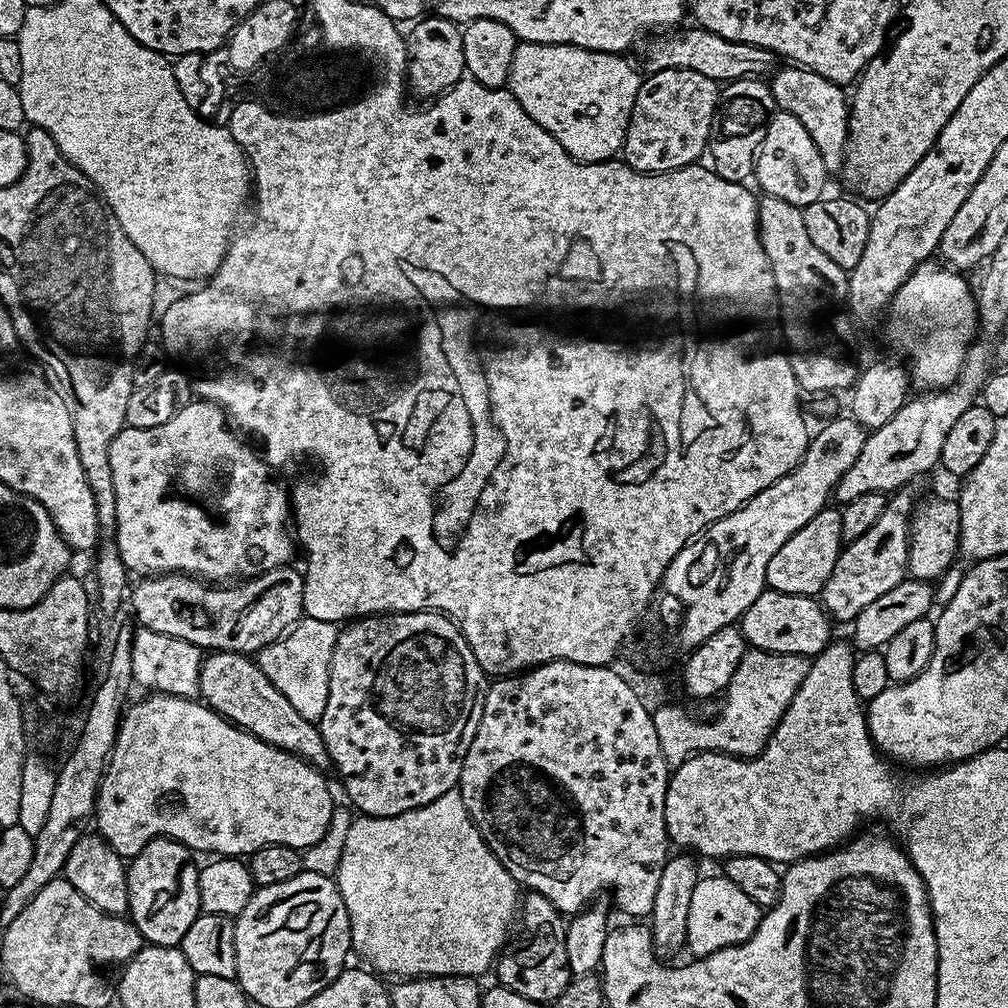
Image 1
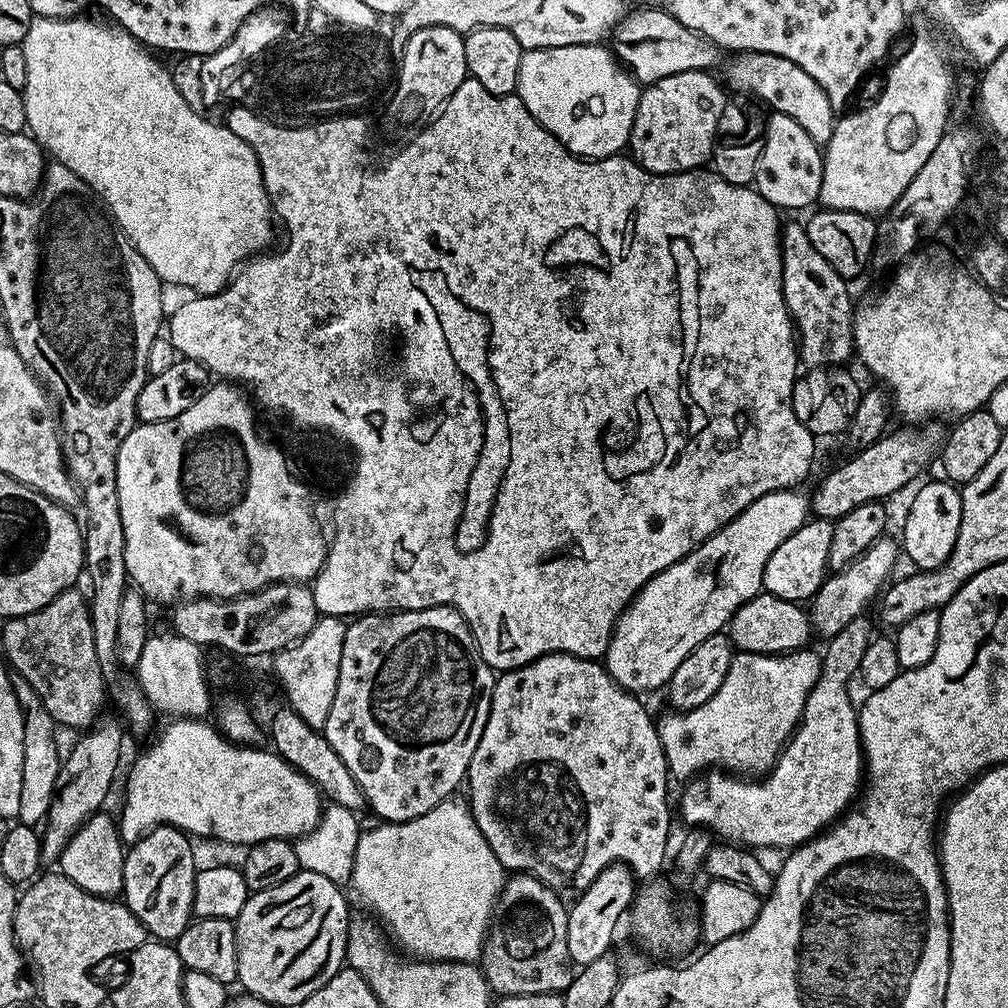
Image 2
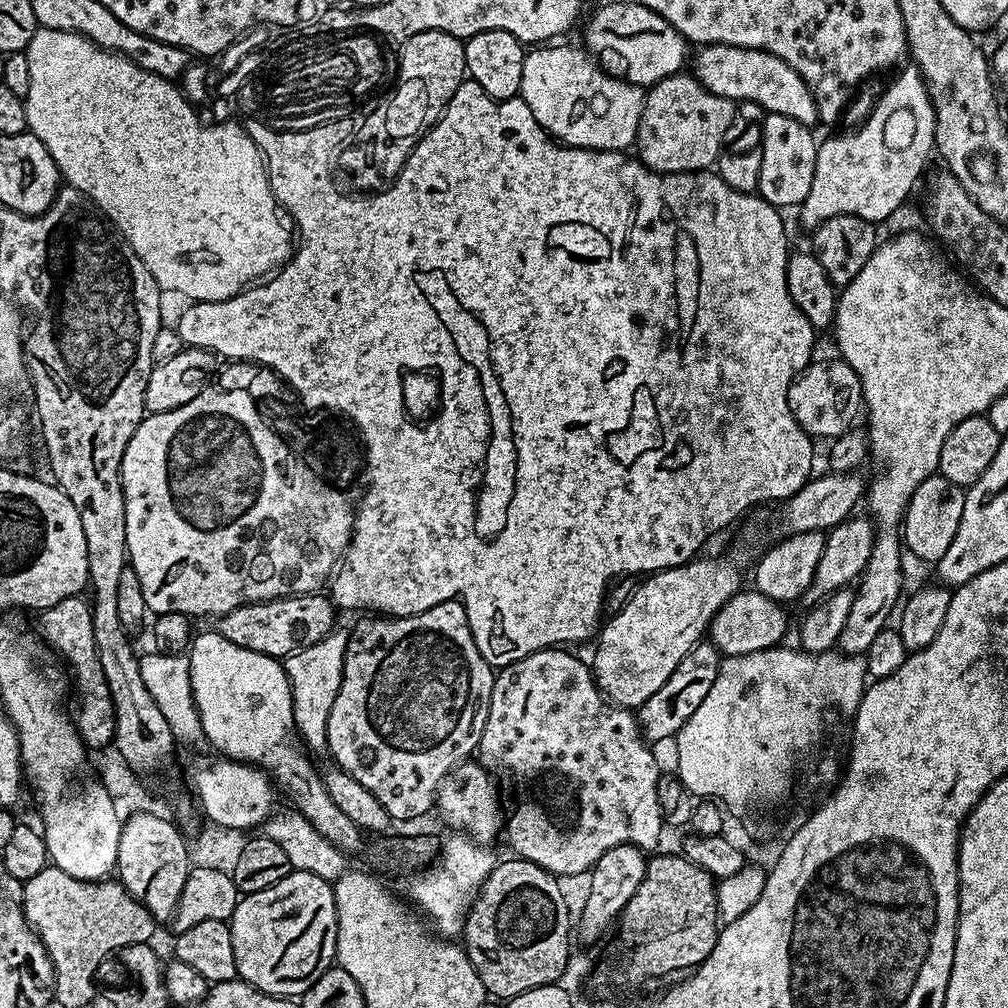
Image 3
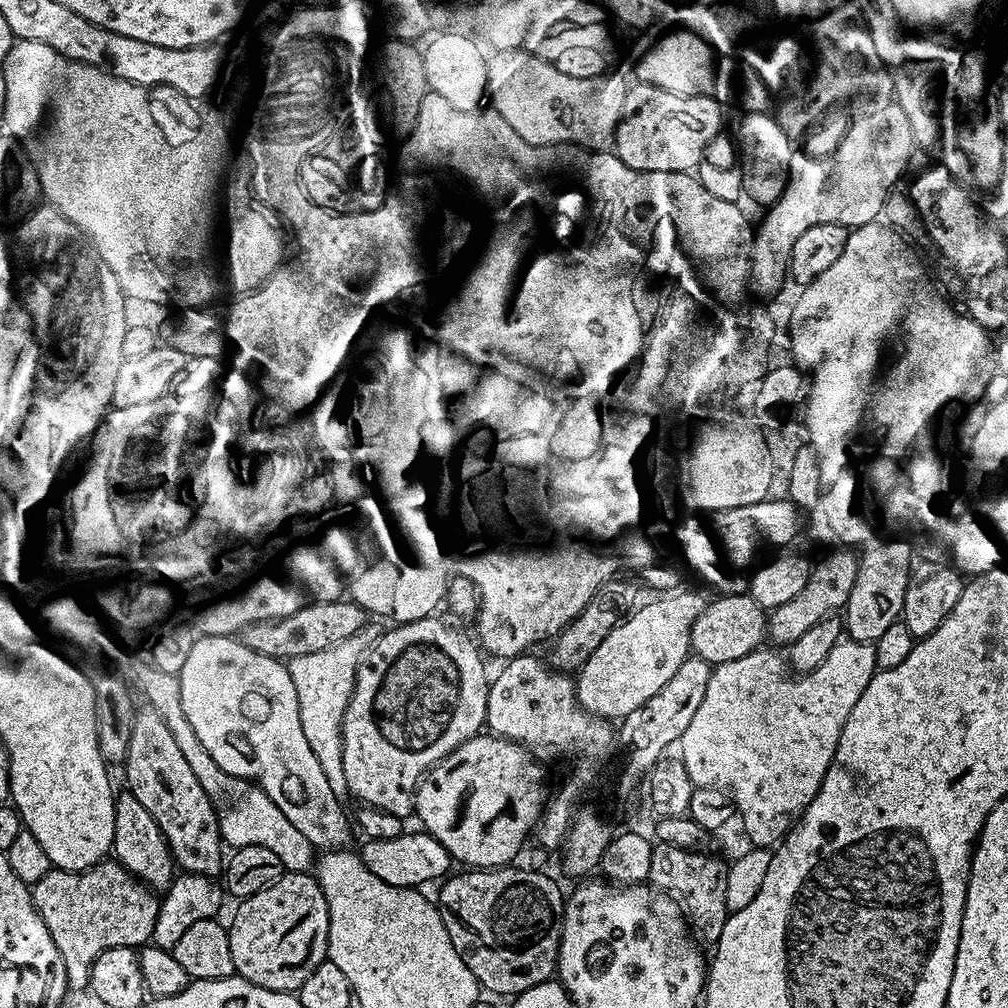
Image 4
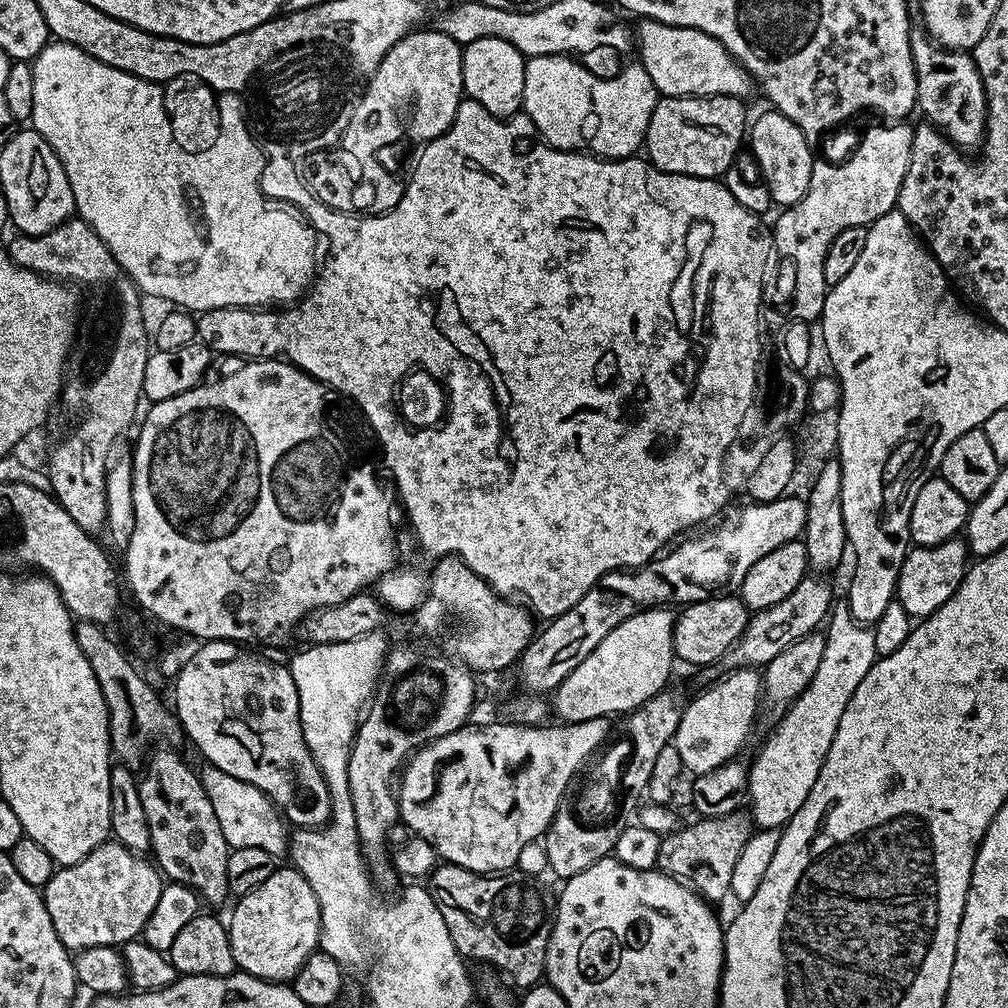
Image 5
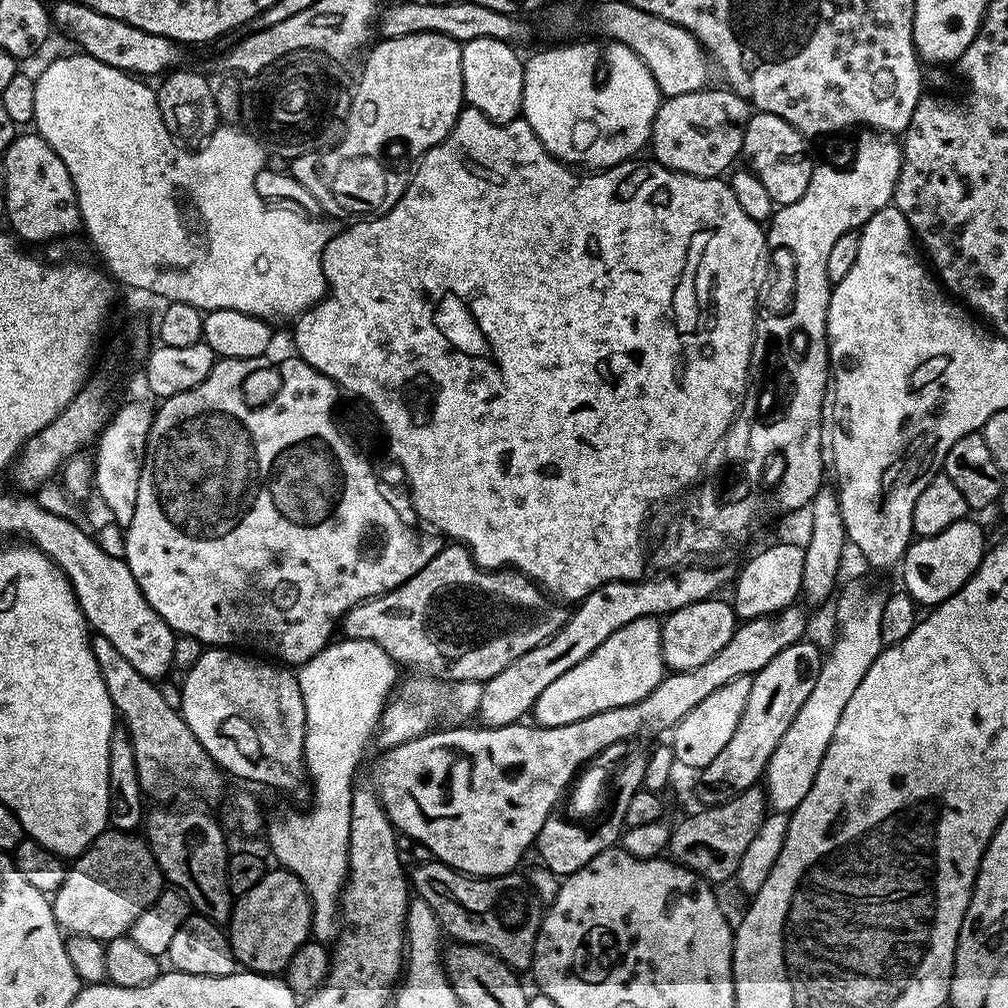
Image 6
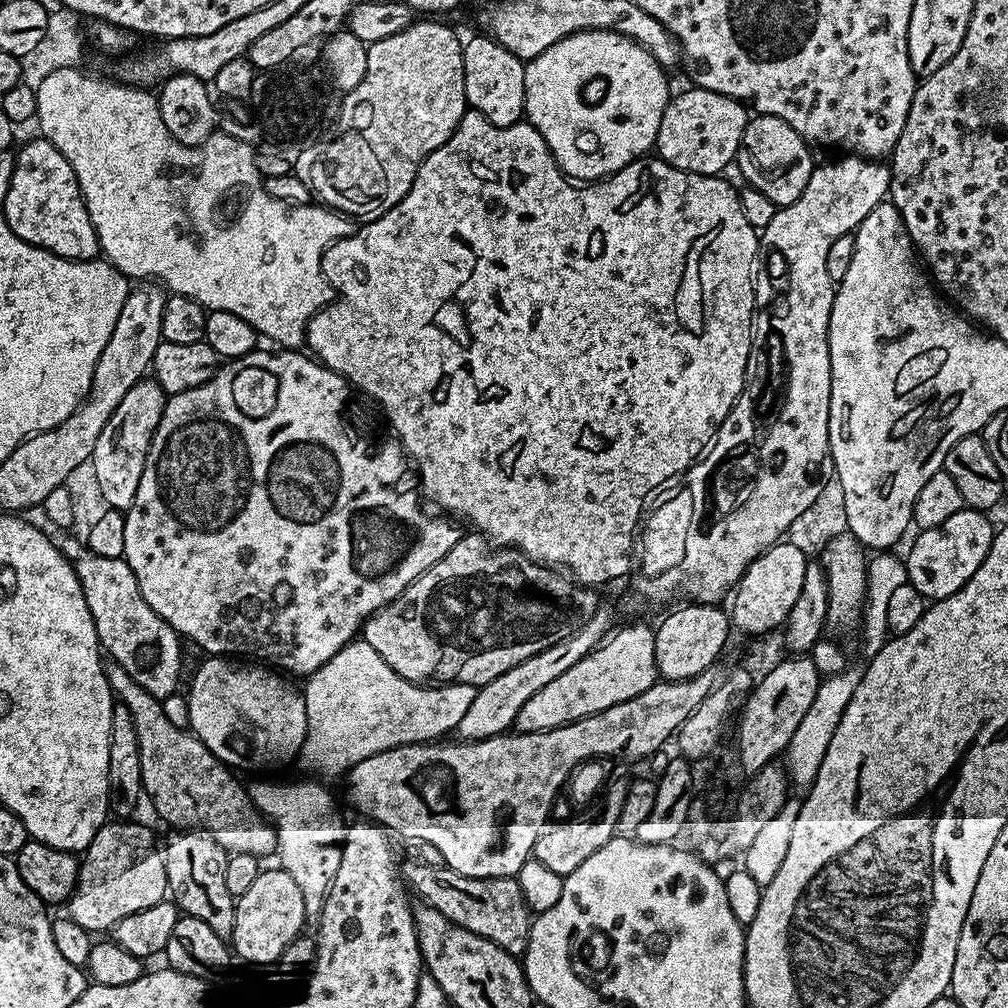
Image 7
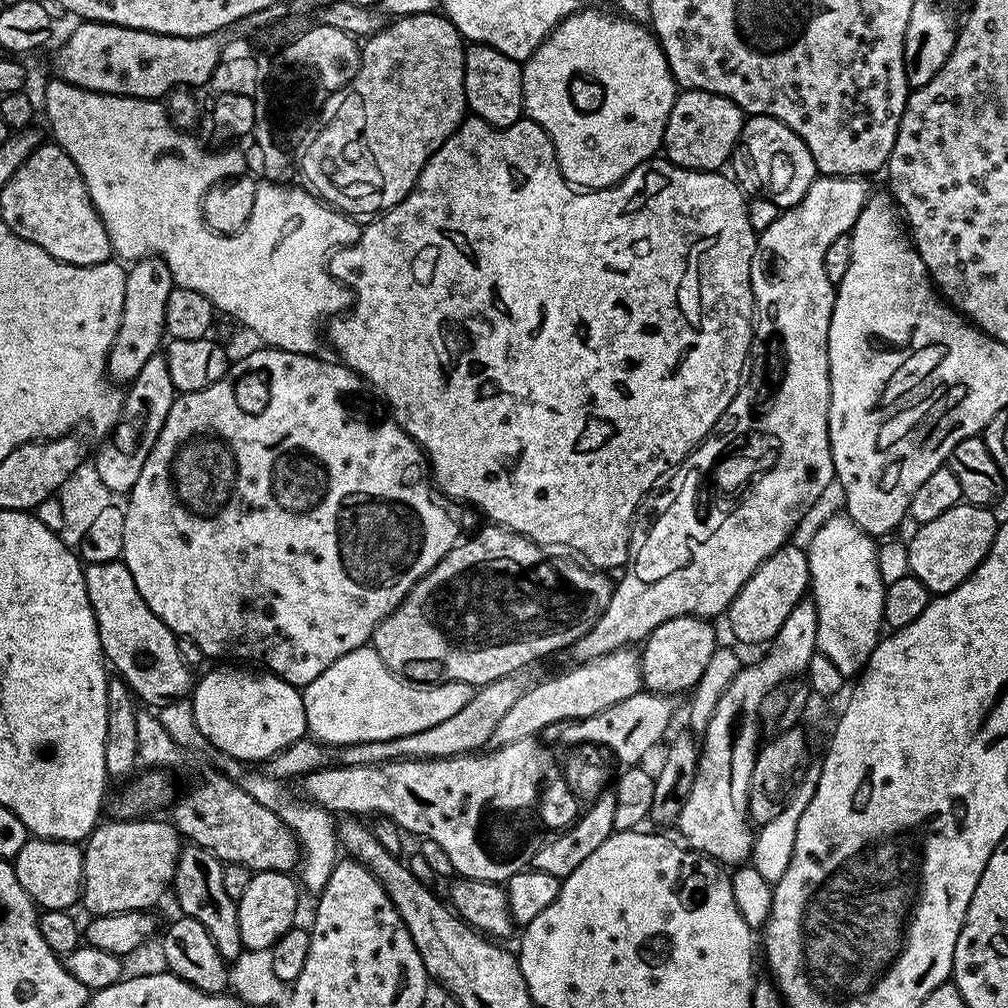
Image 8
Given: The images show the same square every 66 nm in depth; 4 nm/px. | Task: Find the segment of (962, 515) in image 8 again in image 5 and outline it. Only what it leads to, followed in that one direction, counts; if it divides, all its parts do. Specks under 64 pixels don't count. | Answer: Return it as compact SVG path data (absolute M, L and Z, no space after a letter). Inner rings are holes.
M953 538L925 548L916 546L902 562L896 583L896 600L913 618L927 618L938 610L954 593L970 567L970 549L963 539Z

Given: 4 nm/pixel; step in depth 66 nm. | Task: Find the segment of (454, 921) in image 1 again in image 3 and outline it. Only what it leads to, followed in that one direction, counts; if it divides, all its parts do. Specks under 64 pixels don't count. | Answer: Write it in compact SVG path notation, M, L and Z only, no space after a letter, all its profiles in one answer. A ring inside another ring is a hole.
M452 834L448 841L444 840L439 845L439 855L435 861L416 874L421 876L413 878L412 885L408 888L409 894L412 895L411 903L427 917L430 924L432 919L431 927L441 937L456 938L463 933L464 917L468 915L476 893L494 867L494 859L492 860L488 851L485 845L469 840L463 834Z

